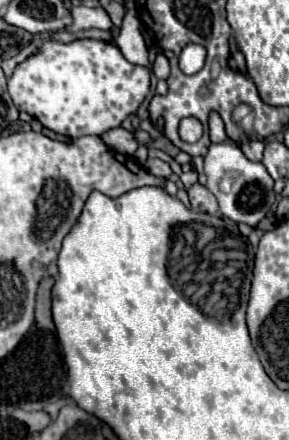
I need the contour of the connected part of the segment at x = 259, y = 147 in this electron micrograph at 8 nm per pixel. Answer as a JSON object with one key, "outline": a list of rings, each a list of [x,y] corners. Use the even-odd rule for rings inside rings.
{"outline":[[[247,141],[247,143],[241,143],[239,147],[241,147],[241,151],[245,153],[247,159],[251,159],[251,161],[261,161],[265,143],[263,143],[263,141]]]}

